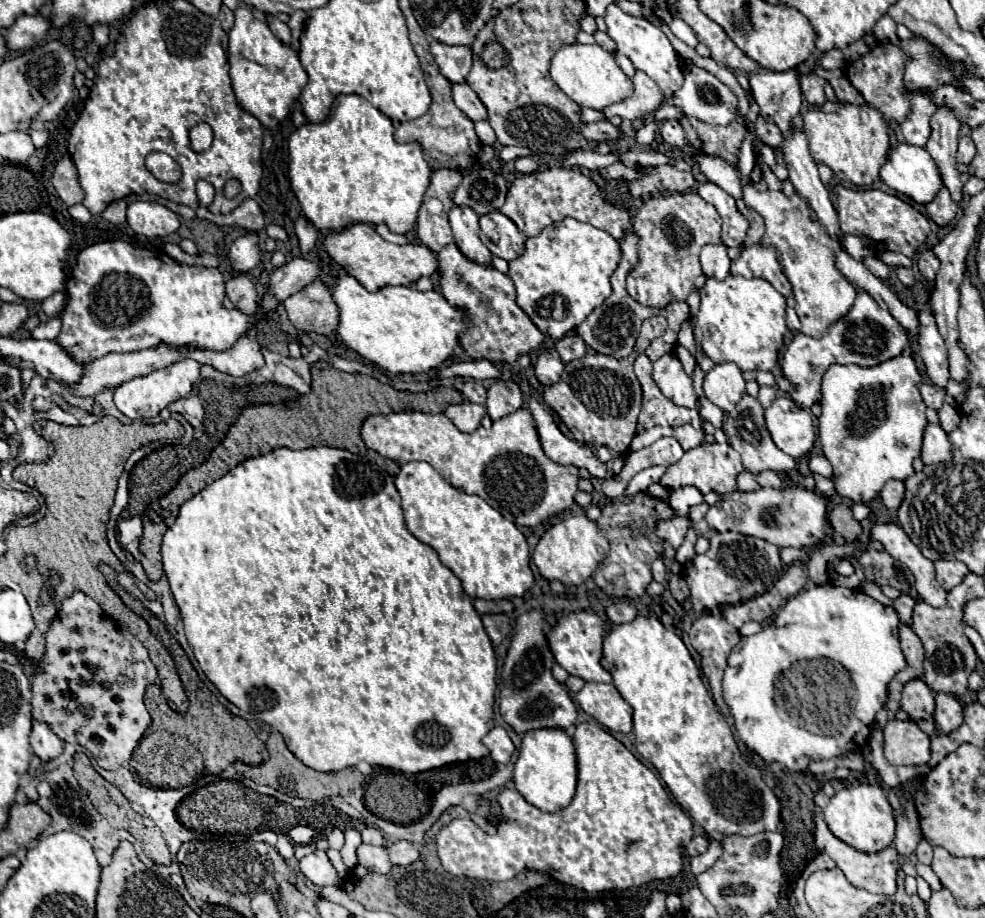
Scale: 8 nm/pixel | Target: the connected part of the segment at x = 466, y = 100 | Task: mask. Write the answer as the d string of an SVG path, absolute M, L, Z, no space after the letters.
M456 83L452 85L454 93L454 103L456 107L470 119L470 121L484 121L488 117L486 107L478 99L478 95L466 85L466 83Z

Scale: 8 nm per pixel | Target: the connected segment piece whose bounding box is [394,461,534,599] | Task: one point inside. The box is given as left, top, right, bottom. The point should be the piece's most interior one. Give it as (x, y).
(487, 553)

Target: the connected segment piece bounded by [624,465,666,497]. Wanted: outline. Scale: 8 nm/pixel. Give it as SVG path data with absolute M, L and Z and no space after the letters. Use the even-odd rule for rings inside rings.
M660 465L648 467L648 469L636 473L636 475L628 481L628 485L626 485L626 489L624 489L624 497L636 495L636 493L640 493L640 491L646 491L648 485L656 483L664 473L666 473L666 467L660 467Z

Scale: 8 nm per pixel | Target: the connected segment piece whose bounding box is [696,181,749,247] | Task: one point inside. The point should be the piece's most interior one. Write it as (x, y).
(734, 225)

